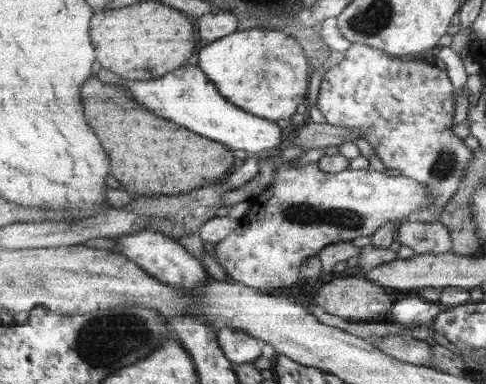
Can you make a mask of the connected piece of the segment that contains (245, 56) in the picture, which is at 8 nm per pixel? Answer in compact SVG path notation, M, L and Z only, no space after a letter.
M278 29L238 30L206 43L197 53L197 66L234 105L267 120L289 119L300 103L307 103L310 89L309 57L302 44Z

